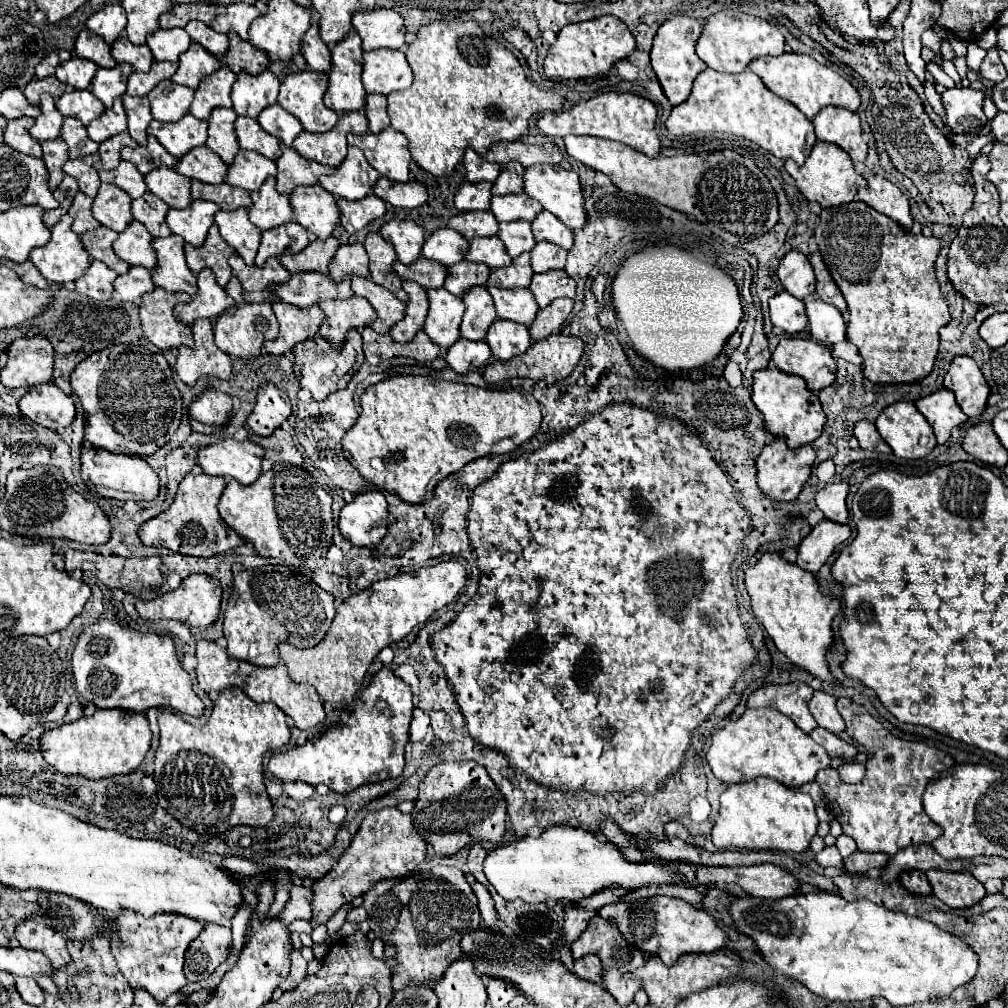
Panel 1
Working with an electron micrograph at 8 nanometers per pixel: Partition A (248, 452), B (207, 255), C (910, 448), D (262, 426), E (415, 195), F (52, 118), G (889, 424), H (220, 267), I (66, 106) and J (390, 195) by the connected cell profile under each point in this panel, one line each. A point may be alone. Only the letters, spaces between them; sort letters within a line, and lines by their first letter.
A
B H
C G
D
E J
F
I

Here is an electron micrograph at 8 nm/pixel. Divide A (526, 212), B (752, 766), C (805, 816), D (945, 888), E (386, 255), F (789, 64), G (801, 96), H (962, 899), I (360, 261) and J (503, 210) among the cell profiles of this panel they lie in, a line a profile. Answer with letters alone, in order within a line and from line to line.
A J
B
C
D H
E
F G
I

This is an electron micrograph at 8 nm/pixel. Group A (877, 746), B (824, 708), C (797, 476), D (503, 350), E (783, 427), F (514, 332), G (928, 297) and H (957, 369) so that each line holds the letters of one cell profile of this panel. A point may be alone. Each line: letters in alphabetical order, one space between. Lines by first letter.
A
B
C
D F
E
G
H

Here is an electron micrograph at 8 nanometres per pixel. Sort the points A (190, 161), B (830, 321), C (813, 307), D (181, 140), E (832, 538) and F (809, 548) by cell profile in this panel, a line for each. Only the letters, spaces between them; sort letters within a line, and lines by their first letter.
A
B C
D
E F

